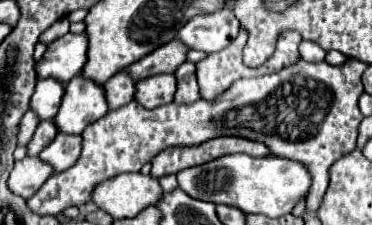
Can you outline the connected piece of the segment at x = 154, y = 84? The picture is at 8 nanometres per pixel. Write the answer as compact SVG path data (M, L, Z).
M153 75L137 81L135 101L145 109L161 107L163 103L173 101L175 93L175 77L173 75Z

